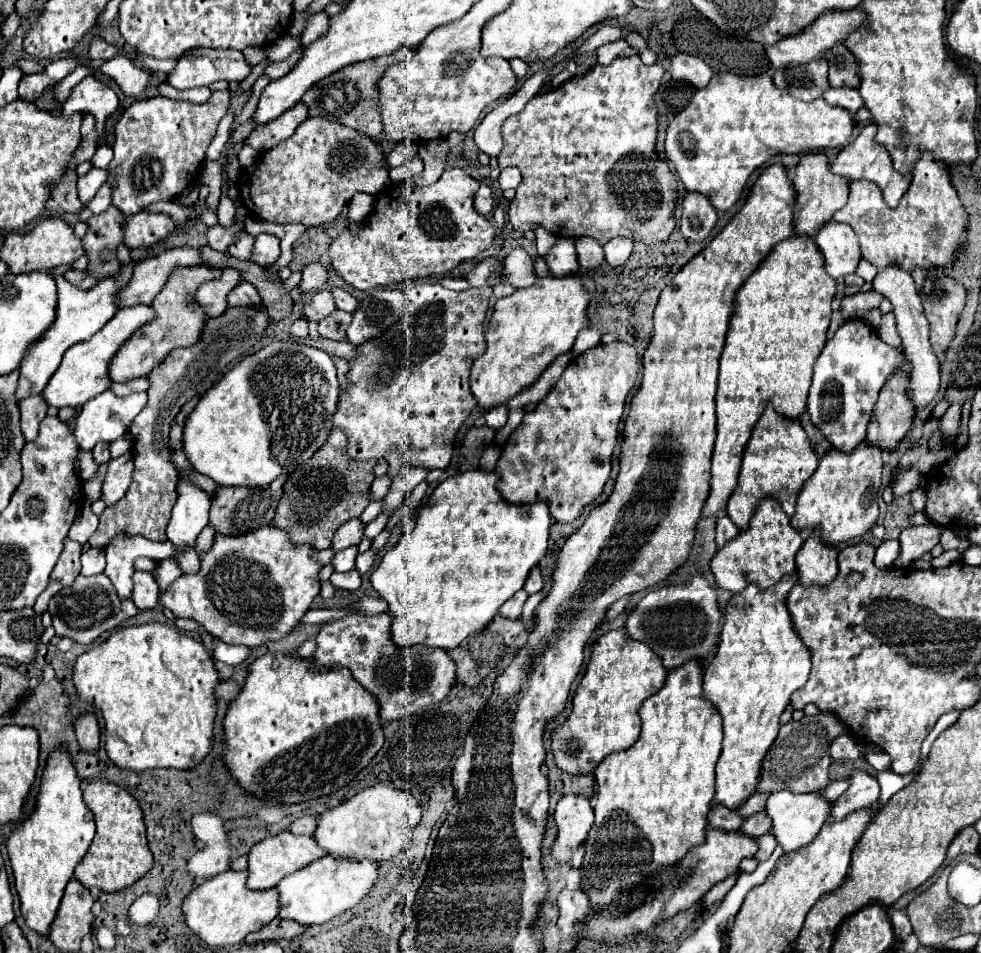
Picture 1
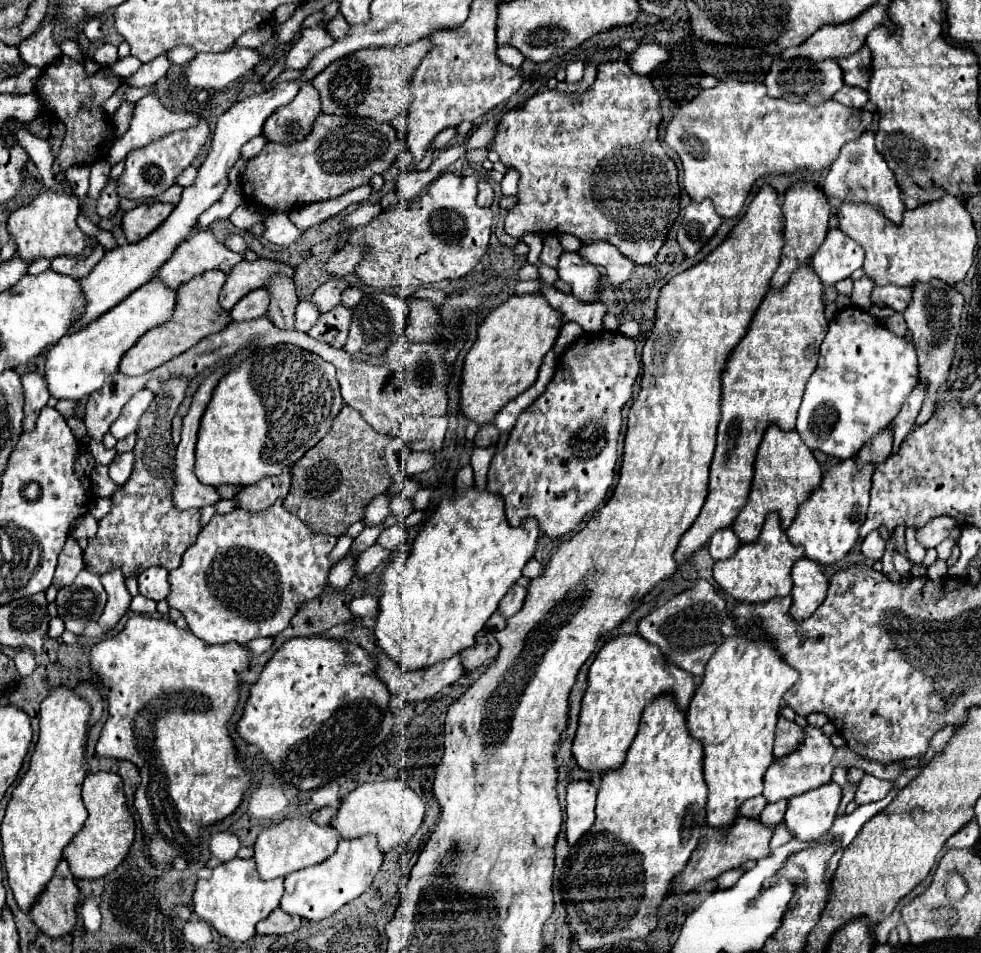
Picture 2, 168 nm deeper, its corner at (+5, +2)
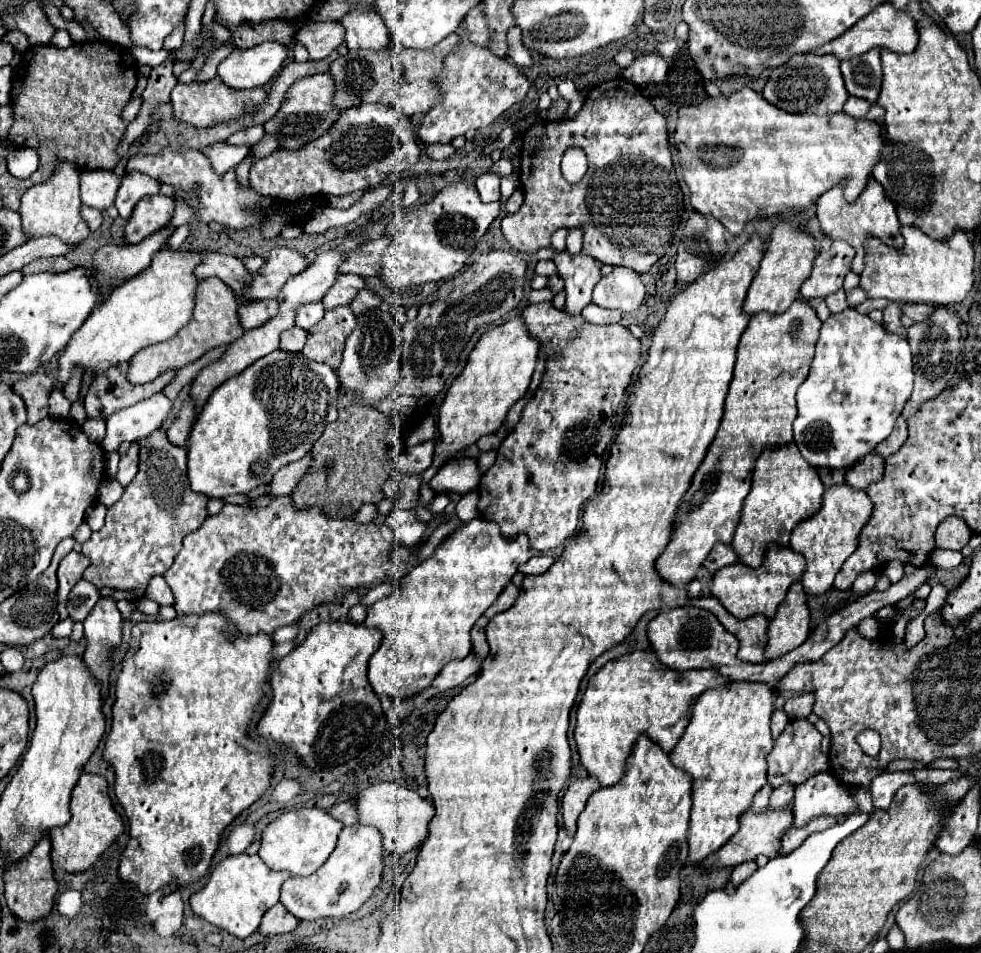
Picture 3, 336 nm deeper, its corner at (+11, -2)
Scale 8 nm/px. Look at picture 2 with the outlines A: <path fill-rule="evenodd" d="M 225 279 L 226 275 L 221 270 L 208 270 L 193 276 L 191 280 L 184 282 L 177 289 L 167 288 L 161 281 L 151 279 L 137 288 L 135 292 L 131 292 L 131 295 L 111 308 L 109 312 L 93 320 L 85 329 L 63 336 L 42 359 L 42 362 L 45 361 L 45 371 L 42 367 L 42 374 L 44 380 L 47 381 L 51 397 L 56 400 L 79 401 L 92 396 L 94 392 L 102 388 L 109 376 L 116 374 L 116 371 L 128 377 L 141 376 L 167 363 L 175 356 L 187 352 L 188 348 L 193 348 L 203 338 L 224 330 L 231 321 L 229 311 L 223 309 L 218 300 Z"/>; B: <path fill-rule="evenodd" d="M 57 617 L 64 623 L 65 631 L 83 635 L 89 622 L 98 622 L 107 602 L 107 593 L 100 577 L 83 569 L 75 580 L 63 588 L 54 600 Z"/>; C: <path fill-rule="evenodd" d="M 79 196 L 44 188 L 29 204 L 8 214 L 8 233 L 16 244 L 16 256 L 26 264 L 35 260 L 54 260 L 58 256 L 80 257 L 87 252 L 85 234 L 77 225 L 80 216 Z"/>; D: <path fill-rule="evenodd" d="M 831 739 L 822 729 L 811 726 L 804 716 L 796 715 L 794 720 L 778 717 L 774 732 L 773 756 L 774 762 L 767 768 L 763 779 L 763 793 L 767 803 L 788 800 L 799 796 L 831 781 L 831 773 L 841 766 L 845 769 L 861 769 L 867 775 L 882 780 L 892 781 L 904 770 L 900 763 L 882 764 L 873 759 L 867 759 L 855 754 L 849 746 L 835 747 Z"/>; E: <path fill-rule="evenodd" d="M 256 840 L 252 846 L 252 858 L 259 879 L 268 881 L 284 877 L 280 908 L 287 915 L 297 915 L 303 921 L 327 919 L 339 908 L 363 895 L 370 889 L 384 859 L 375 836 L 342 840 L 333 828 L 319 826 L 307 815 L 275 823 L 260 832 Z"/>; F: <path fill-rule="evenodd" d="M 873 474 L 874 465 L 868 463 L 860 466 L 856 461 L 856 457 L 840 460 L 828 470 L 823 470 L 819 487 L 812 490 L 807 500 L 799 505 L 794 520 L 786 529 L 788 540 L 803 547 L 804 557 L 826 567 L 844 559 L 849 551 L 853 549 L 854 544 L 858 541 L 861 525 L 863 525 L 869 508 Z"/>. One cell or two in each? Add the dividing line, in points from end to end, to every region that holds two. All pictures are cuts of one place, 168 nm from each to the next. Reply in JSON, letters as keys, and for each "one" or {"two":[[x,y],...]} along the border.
{"A":{"two":[[175,289],[175,302],[169,319],[149,329],[121,357],[117,367],[118,370]]},"B":"one","C":"one","D":{"two":[[793,721],[804,730],[805,738],[797,750],[784,758],[774,761]]},"E":{"two":[[340,839],[334,851],[323,861],[295,869],[284,877]]},"F":"one"}

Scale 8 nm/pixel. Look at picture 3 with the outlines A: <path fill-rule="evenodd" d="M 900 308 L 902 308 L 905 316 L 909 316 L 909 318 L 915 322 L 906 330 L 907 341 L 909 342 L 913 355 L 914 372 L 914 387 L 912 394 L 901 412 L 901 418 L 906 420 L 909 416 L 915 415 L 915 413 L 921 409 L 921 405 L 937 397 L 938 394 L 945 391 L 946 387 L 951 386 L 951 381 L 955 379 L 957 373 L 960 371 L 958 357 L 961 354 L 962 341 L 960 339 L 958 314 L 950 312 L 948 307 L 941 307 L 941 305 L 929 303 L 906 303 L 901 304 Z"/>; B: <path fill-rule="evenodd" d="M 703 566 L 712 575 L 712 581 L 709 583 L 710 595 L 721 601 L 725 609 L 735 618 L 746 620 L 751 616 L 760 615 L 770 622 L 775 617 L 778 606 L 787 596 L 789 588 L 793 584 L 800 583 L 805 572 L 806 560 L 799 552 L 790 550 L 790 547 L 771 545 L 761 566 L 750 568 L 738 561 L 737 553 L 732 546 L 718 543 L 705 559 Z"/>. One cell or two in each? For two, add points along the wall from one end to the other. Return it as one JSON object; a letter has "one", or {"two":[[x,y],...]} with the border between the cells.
{"A":{"two":[[936,305],[927,319],[923,322],[917,321],[915,323]]},"B":{"two":[[738,561],[724,565],[712,575]]}}

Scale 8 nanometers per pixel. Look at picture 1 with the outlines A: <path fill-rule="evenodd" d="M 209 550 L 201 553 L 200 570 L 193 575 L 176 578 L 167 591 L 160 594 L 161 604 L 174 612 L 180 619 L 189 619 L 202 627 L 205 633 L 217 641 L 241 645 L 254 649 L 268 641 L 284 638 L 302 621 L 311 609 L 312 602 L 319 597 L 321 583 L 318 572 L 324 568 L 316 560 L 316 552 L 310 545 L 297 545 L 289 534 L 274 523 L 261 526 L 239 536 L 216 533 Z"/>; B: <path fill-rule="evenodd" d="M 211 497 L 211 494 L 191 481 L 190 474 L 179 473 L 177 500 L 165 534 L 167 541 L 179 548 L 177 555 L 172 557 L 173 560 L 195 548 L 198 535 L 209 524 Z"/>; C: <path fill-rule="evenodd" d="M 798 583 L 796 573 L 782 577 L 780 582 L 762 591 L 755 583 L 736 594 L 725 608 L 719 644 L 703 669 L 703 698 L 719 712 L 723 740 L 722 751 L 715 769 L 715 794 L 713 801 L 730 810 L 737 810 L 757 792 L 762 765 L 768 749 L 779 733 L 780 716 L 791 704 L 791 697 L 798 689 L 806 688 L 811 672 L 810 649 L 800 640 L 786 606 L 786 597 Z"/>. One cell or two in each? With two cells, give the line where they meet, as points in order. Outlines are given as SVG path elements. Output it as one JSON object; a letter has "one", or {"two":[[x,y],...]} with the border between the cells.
{"A":"one","B":"one","C":"one"}

